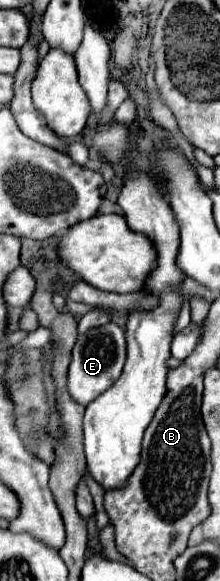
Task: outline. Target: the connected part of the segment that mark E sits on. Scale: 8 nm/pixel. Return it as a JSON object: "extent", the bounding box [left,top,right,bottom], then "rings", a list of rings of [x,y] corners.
{"extent":[68,323,126,405],"rings":[[[106,323],[78,335],[76,345],[72,349],[72,363],[68,371],[68,391],[74,397],[74,401],[88,405],[98,395],[102,395],[120,377],[124,361],[126,361],[126,339],[124,331],[116,323]]]}

